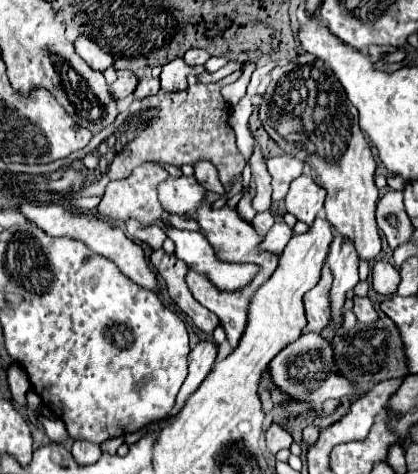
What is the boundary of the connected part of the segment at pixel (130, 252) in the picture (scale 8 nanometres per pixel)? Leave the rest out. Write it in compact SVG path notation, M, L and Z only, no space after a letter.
M23 203L21 211L25 213L25 217L35 223L37 227L41 227L45 233L49 233L51 237L71 237L77 241L85 241L85 245L93 251L99 253L103 257L107 257L109 261L113 261L119 271L129 277L131 281L135 281L137 285L157 293L159 291L159 281L157 281L157 273L153 271L153 267L149 265L149 261L145 259L143 247L137 245L135 241L131 241L129 237L125 237L125 233L119 227L109 225L105 219L101 217L85 217L85 215L77 215L67 211L63 205L35 205L35 203Z

